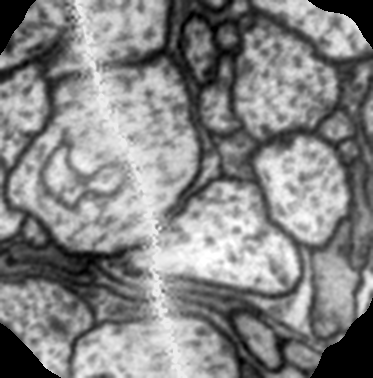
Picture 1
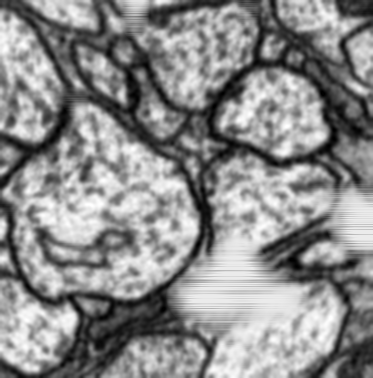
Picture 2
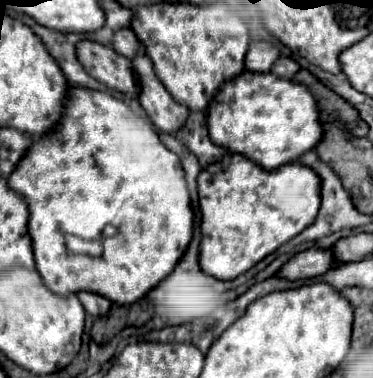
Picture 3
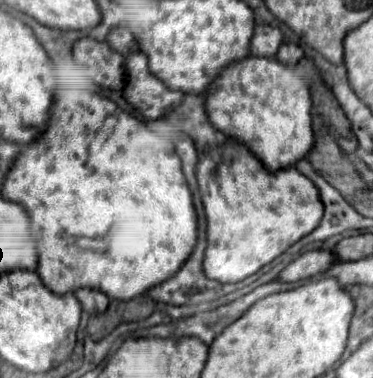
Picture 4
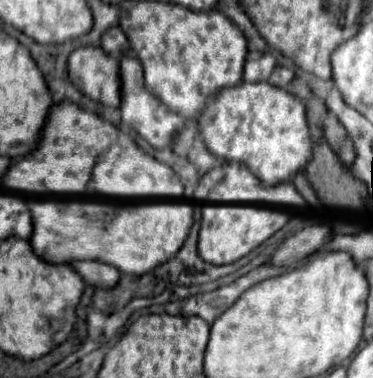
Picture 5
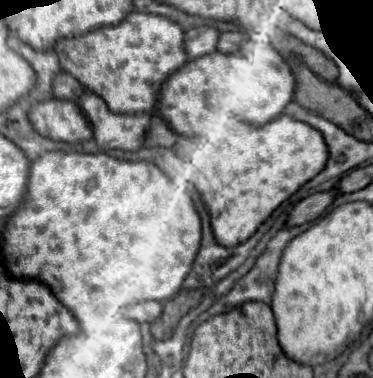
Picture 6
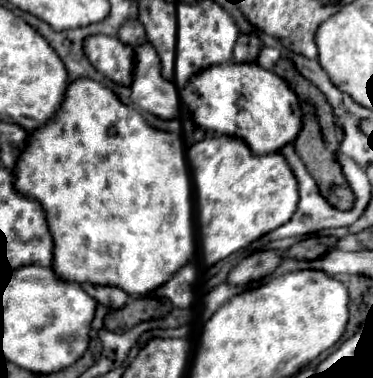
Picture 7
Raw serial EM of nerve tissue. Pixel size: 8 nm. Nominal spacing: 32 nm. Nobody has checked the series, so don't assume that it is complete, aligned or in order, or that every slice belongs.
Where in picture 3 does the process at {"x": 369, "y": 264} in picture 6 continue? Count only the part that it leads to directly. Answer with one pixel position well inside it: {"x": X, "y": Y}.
{"x": 289, "y": 341}

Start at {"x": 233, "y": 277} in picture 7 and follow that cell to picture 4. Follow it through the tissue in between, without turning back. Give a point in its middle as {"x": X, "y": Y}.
{"x": 307, "y": 266}

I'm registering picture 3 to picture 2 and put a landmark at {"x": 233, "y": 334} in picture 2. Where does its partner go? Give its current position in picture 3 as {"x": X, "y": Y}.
{"x": 227, "y": 341}

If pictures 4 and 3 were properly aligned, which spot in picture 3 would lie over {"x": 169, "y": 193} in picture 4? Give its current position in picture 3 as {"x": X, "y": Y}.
{"x": 168, "y": 199}

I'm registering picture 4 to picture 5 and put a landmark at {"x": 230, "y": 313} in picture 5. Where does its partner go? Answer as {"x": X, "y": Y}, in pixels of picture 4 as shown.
{"x": 233, "y": 328}

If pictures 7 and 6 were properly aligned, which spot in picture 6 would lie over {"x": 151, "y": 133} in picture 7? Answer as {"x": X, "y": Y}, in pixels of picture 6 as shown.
{"x": 128, "y": 168}

